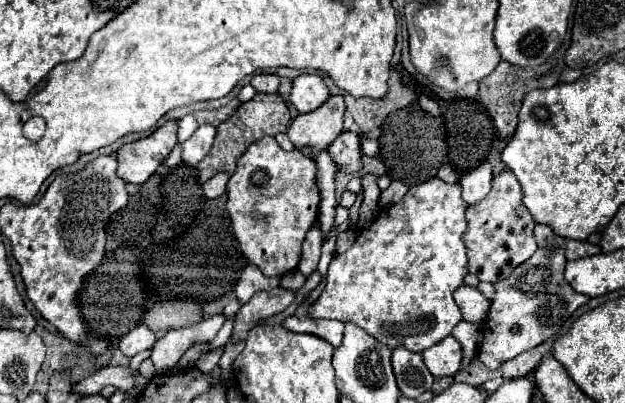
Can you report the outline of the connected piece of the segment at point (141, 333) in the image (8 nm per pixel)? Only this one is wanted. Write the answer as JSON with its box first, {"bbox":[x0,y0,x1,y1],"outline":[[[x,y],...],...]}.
{"bbox":[117,324,157,358],"outline":[[[141,324],[141,326],[133,328],[129,334],[125,334],[123,338],[119,338],[117,346],[119,346],[119,350],[121,350],[125,356],[131,358],[131,356],[135,356],[135,354],[151,348],[151,346],[155,344],[155,340],[157,340],[155,334],[153,334],[145,324]]]}

